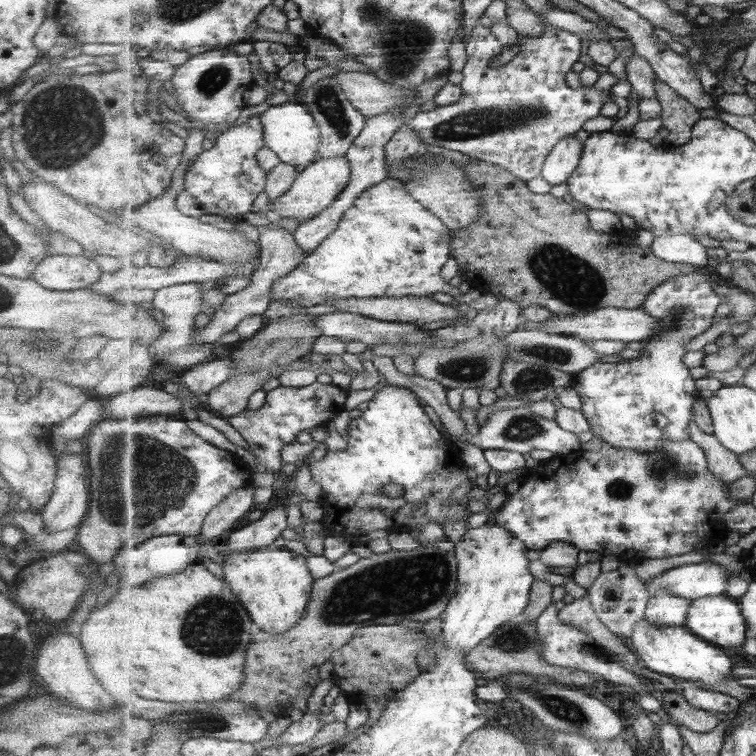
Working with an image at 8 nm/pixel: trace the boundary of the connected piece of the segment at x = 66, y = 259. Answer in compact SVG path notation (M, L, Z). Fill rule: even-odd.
M49 255L35 266L31 278L47 290L87 289L99 278L100 270L90 255Z

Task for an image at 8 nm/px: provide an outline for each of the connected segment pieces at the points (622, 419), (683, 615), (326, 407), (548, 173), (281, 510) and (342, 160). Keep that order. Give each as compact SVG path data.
M697 267L689 274L658 284L642 308L657 318L664 330L643 340L646 344L636 359L621 364L595 365L582 374L575 374L572 387L581 396L581 410L595 436L604 443L623 450L655 452L661 441L691 439L689 427L699 394L689 366L683 364L683 356L689 351L686 344L709 330L715 322L722 301L712 283L709 274Z
M660 590L656 596L651 596L644 620L657 626L684 626L692 602L690 598L681 598Z
M311 384L303 388L279 385L267 394L267 402L260 409L245 409L238 415L228 417L227 422L237 430L251 450L249 457L253 475L258 472L273 473L280 468L282 448L294 443L299 432L310 432L313 428L325 425L346 410L349 390L333 384Z
M573 134L566 136L548 156L542 178L549 185L565 184L581 164L584 143L577 141Z
M284 504L265 511L264 515L255 522L229 534L227 546L221 550L228 552L245 552L274 544L281 537L281 532L288 528L287 512Z
M333 156L331 159L317 159L303 169L293 186L272 204L271 218L293 218L305 224L327 210L345 190L352 177L351 163L347 156Z

